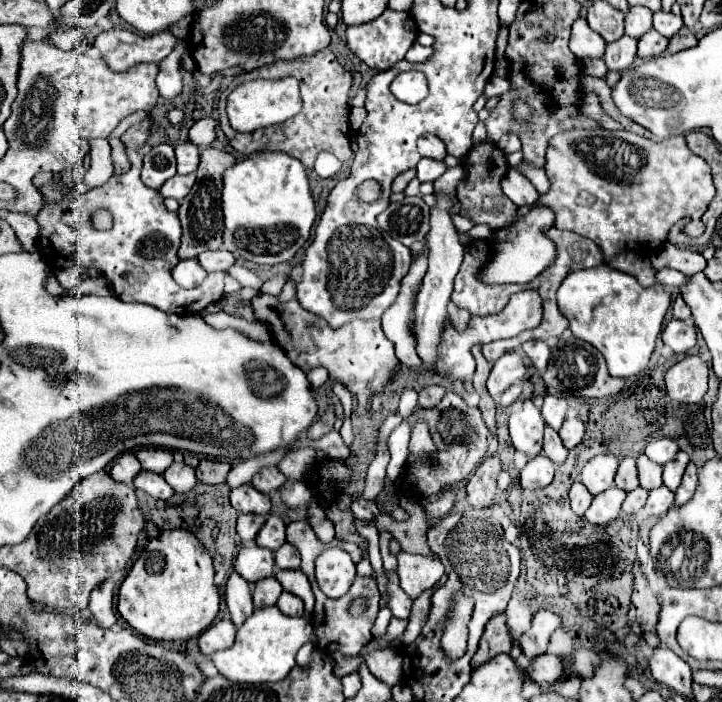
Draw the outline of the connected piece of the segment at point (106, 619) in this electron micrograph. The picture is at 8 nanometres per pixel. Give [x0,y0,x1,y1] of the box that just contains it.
[89,580,117,628]

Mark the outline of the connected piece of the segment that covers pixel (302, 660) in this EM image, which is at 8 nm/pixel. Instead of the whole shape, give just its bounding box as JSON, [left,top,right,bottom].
[296,642,315,667]

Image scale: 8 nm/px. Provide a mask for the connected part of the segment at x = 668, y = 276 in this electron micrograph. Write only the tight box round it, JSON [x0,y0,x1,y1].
[657,268,687,288]

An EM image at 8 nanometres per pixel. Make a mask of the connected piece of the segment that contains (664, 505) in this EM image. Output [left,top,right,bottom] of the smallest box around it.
[645,486,673,516]

